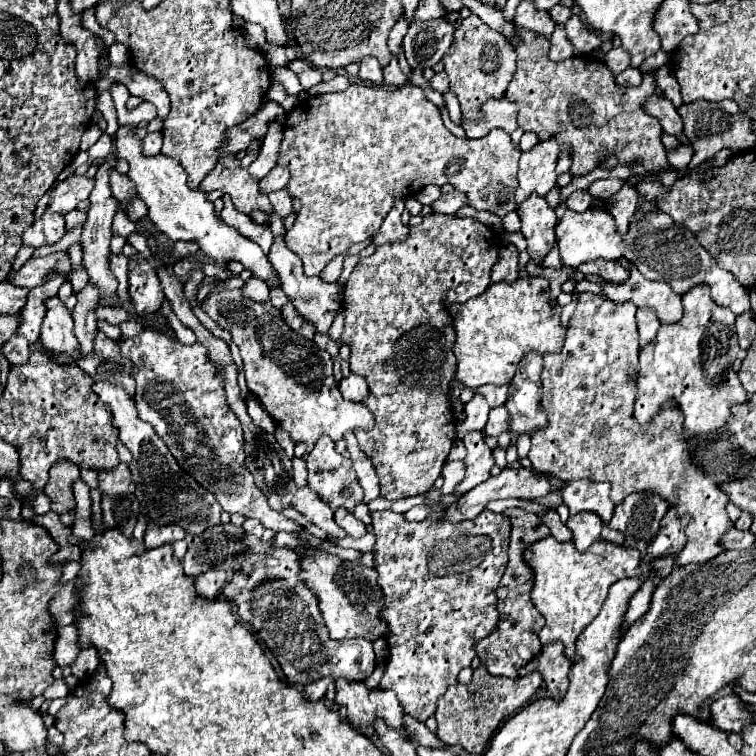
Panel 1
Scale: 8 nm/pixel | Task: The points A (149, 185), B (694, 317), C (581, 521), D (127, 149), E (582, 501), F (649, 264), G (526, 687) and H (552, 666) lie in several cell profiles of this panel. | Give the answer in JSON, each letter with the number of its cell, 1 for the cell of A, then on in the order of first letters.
{"A":1,"B":2,"C":3,"D":1,"E":4,"F":5,"G":6,"H":7}

